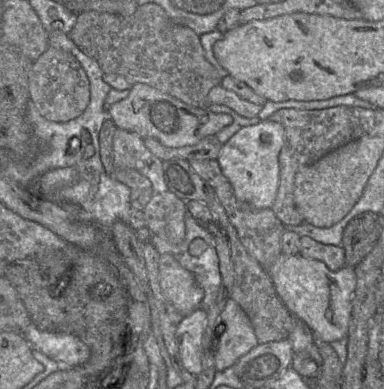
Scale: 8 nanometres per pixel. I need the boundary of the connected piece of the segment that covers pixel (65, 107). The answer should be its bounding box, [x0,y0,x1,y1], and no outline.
[29,47,90,123]

